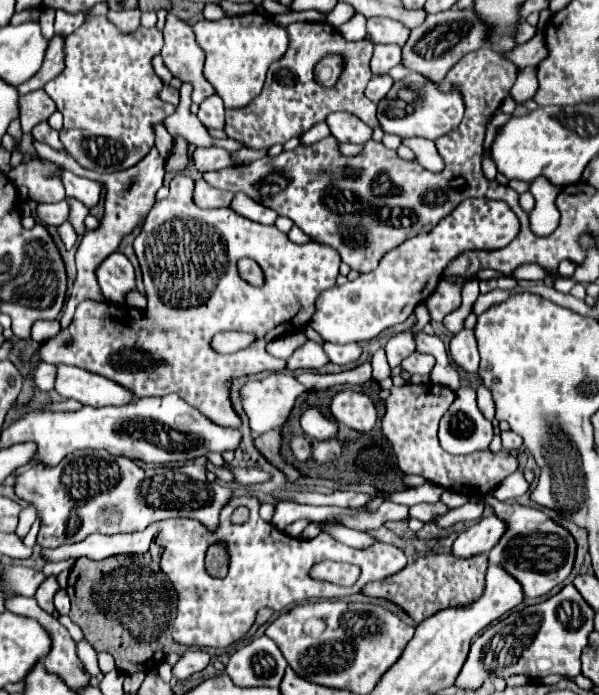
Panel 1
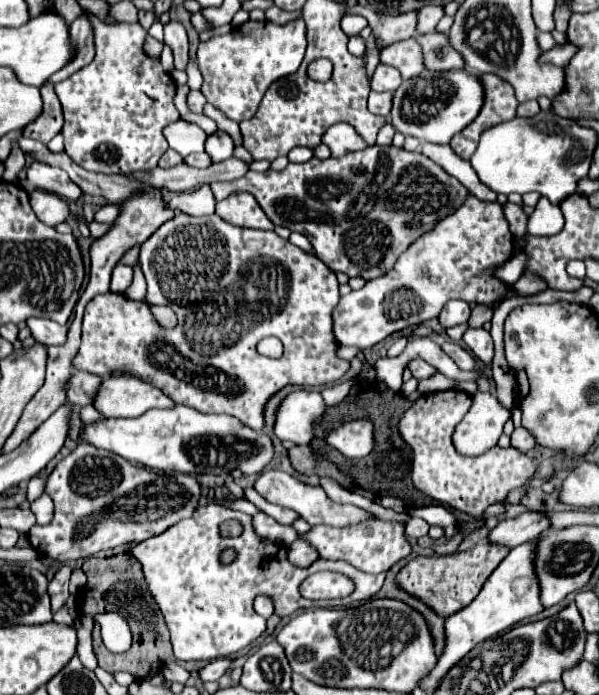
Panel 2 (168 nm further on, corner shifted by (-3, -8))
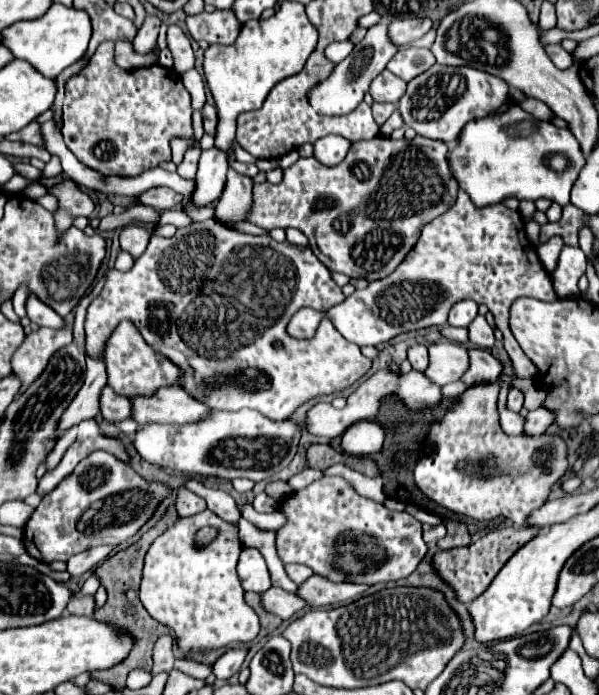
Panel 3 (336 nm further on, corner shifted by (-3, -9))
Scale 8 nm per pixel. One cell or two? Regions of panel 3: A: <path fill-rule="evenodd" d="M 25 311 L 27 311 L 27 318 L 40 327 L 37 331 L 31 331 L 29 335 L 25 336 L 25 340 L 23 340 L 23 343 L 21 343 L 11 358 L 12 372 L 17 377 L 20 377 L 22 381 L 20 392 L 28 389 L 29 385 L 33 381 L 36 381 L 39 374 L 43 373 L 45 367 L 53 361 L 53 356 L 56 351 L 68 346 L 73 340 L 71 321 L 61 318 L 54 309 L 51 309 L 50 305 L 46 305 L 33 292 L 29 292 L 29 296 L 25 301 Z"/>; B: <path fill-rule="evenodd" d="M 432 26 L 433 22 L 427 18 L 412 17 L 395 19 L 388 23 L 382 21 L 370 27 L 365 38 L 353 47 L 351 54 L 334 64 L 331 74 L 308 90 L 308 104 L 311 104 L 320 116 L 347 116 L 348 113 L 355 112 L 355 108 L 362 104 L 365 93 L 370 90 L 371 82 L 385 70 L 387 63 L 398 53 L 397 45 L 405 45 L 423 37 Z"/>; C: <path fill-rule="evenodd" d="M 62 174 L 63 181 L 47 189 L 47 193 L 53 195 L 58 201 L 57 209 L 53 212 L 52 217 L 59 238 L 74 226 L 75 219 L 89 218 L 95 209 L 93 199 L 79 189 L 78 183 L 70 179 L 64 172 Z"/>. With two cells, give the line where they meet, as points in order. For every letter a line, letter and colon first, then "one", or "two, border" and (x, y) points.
A: two, border (65, 319), (58, 328), (40, 326)
B: two, border (387, 23), (387, 38), (396, 46)
C: one

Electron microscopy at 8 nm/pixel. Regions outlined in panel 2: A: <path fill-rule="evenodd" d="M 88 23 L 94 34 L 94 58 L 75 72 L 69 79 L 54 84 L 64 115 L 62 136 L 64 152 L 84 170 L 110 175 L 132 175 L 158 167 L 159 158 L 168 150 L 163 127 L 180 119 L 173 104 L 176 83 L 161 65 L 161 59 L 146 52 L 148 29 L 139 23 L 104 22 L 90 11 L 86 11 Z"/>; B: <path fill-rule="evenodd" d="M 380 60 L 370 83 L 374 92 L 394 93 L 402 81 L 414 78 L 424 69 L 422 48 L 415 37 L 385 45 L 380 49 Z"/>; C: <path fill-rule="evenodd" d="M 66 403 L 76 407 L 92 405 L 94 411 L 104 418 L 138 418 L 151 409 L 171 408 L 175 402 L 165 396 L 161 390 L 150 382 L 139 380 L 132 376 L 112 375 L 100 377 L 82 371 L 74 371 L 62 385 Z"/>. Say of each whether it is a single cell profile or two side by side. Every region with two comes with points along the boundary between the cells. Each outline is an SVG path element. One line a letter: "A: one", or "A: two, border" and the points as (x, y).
A: one
B: two, border (381, 62), (393, 66), (400, 74), (402, 80)
C: two, border (102, 377), (91, 398), (92, 404)

